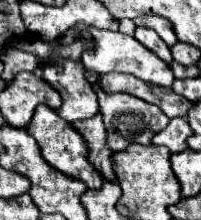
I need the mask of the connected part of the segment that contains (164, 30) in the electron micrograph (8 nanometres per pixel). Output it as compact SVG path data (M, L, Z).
M148 16L148 18L136 18L134 20L136 26L146 26L146 28L152 28L160 34L160 38L168 44L168 46L174 46L178 42L176 34L172 32L172 24L166 20L166 18L156 18L156 16Z

